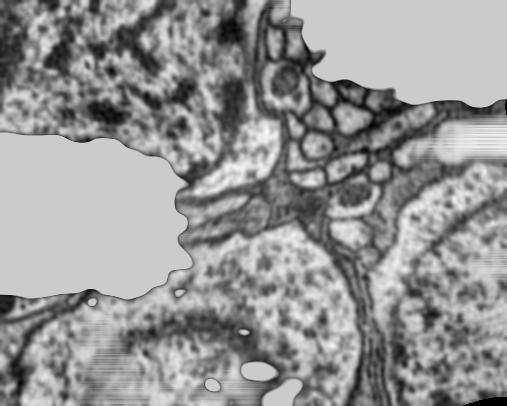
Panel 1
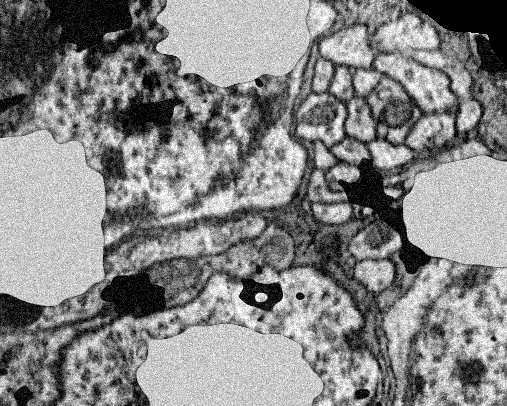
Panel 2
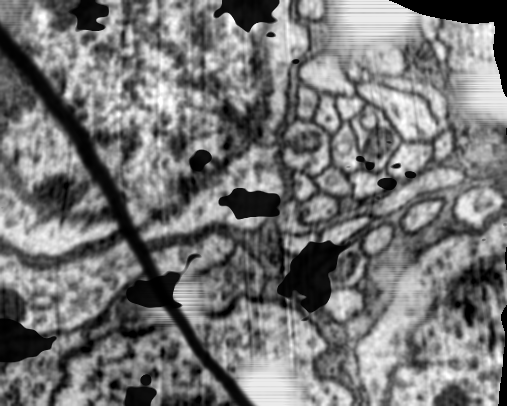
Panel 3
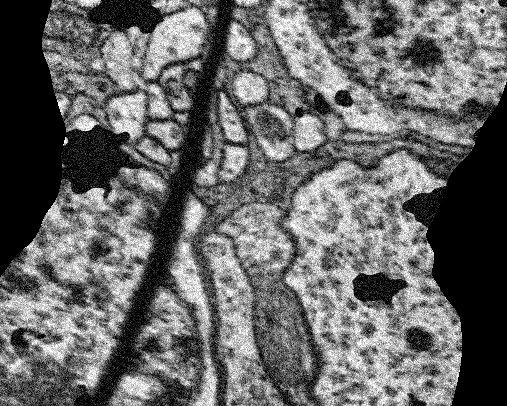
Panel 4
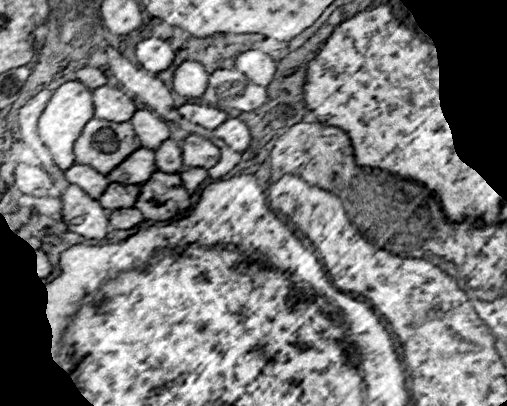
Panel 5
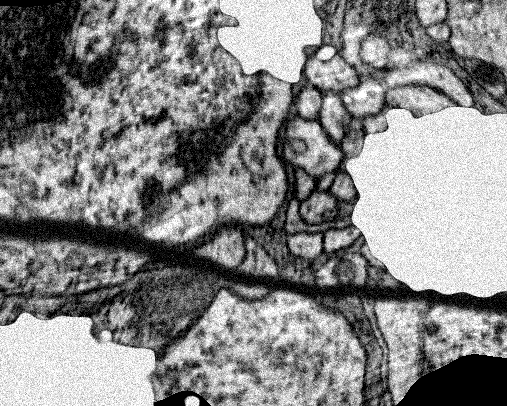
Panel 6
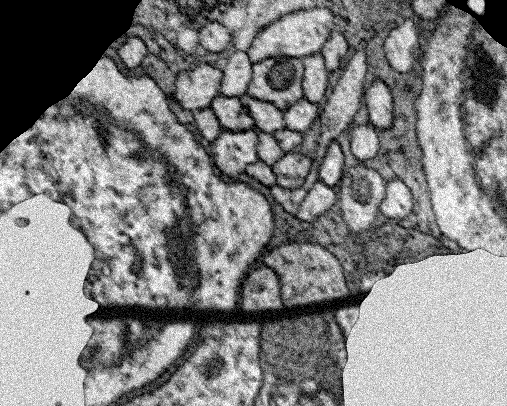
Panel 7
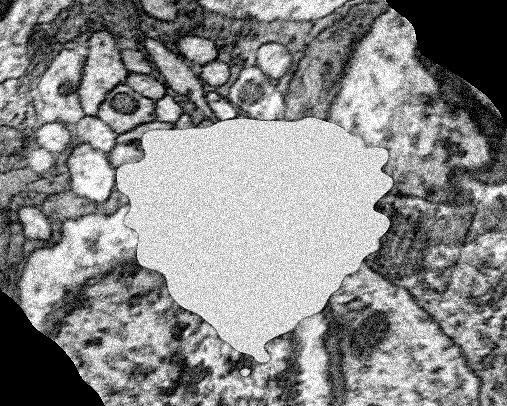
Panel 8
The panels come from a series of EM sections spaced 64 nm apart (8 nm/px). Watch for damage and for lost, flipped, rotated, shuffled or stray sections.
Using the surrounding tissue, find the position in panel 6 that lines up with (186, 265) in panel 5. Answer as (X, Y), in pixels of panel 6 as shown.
(238, 103)

